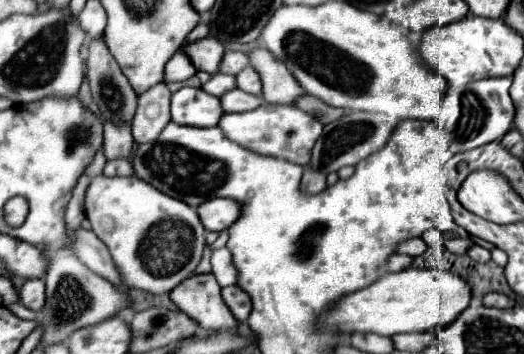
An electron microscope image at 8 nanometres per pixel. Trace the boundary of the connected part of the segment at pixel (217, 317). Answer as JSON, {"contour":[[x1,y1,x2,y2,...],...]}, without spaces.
{"contour":[[193,274,171,290,175,306,205,330,237,328,237,320,221,298,221,286,213,274]]}

